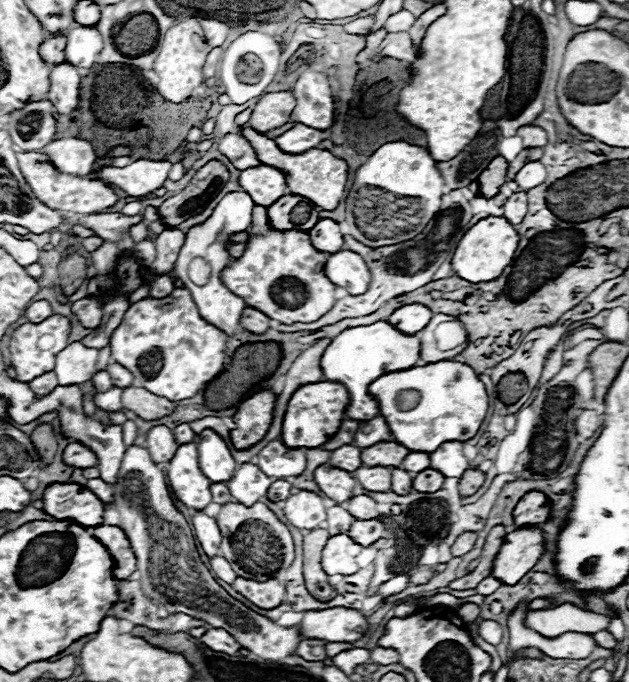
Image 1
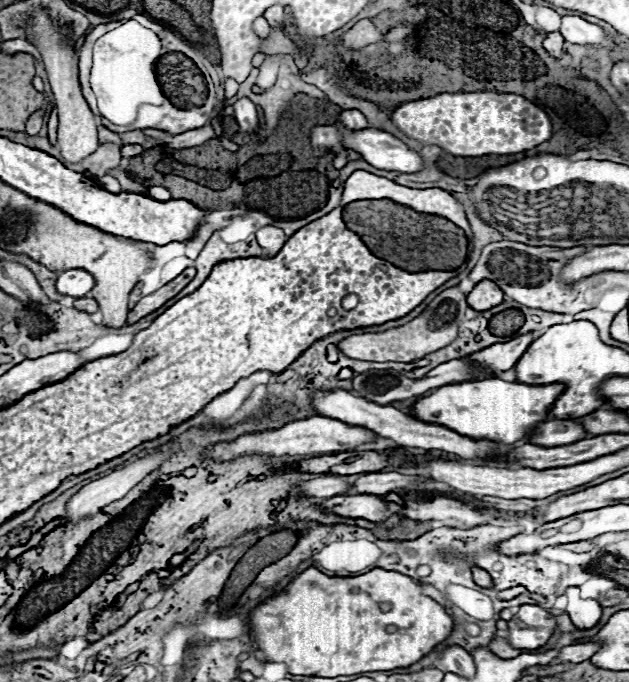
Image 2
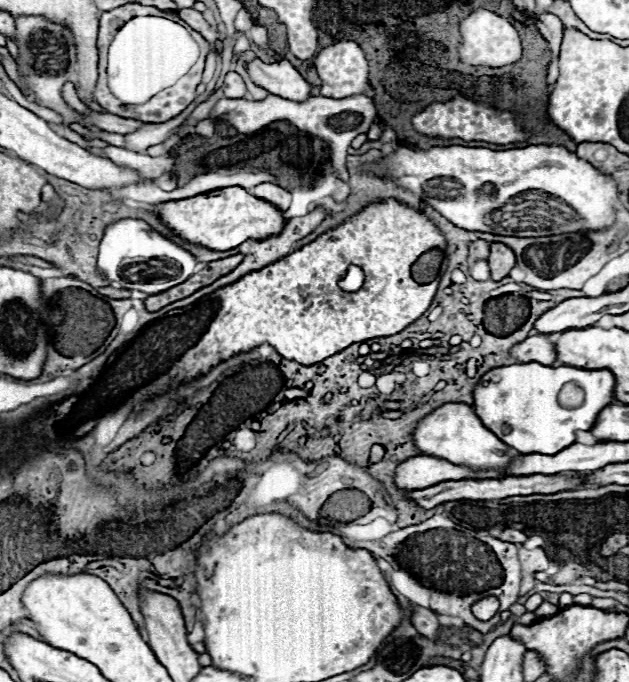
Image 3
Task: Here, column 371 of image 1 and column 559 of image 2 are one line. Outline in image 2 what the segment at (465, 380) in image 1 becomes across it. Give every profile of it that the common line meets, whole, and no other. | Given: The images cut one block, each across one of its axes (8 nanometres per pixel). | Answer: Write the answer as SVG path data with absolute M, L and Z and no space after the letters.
M500 378L456 382L440 386L432 394L418 398L408 414L420 422L440 424L462 436L470 436L476 440L514 444L518 440L526 440L526 434L536 424L548 420L546 412L556 400L556 396L562 394L562 390L564 384L530 386L520 382L504 382Z

